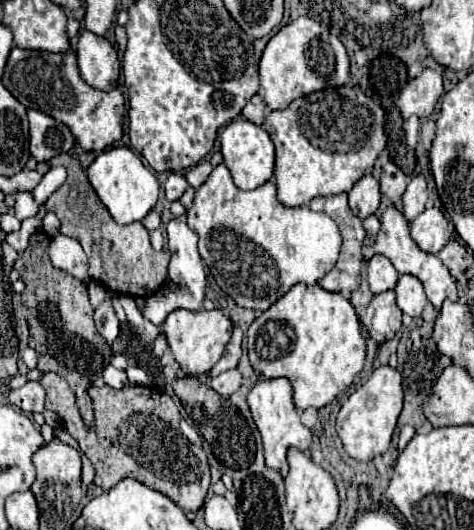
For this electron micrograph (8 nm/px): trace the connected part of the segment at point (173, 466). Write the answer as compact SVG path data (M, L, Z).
M46 372L44 378L40 380L40 384L46 390L46 410L60 414L60 418L64 420L64 428L80 442L80 450L94 464L94 468L96 468L94 484L96 486L100 486L106 492L112 486L116 486L122 478L134 478L154 490L160 490L168 498L172 498L184 512L198 510L202 506L208 486L210 486L210 468L208 468L206 452L202 448L190 444L188 438L180 432L182 416L180 416L174 400L166 392L158 392L158 390L152 390L146 386L128 386L122 390L114 390L108 386L104 386L104 388L90 386L88 396L92 398L92 404L96 408L94 408L94 428L86 430L86 424L76 406L76 394L68 386L68 382L62 376L58 376L56 372Z

